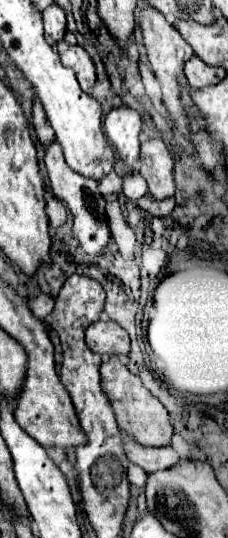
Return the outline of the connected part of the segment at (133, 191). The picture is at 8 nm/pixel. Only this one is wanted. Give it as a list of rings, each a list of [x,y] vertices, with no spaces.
[[[131,172],[123,178],[123,194],[131,200],[137,202],[141,196],[147,194],[147,184],[139,172]]]

